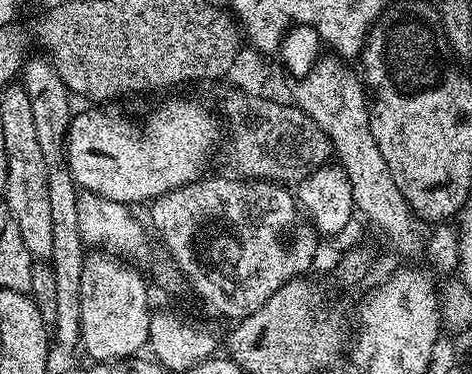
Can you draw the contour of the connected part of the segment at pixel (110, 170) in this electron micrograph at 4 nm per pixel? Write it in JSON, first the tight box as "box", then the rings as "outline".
{"box":[66,99,220,205],"outline":[[[166,99],[163,103],[158,103],[142,120],[129,119],[126,115],[121,115],[118,111],[82,111],[73,116],[70,120],[70,128],[66,131],[66,167],[75,183],[82,191],[91,191],[106,199],[110,205],[135,205],[141,199],[153,201],[166,194],[172,189],[183,187],[189,183],[195,183],[197,179],[203,178],[207,174],[206,162],[210,159],[210,154],[220,147],[220,123],[213,114],[209,115],[202,107],[193,107],[190,103],[181,103],[178,99]]]}

